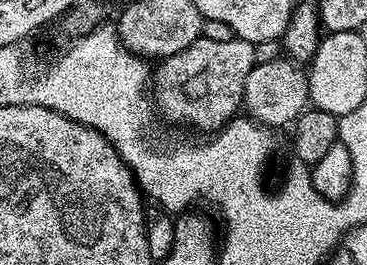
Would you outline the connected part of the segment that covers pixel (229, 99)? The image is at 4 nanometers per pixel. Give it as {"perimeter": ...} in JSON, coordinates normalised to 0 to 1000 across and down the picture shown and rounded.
{"perimeter":[[[556,140],[537,151],[515,185],[493,185],[493,200],[471,200],[471,215],[441,226],[417,268],[417,385],[422,415],[466,464],[490,464],[499,479],[534,479],[553,502],[583,502],[610,479],[629,449],[654,430],[668,351],[668,291],[695,253],[700,234],[698,166],[616,140],[619,147],[572,147]]]}

